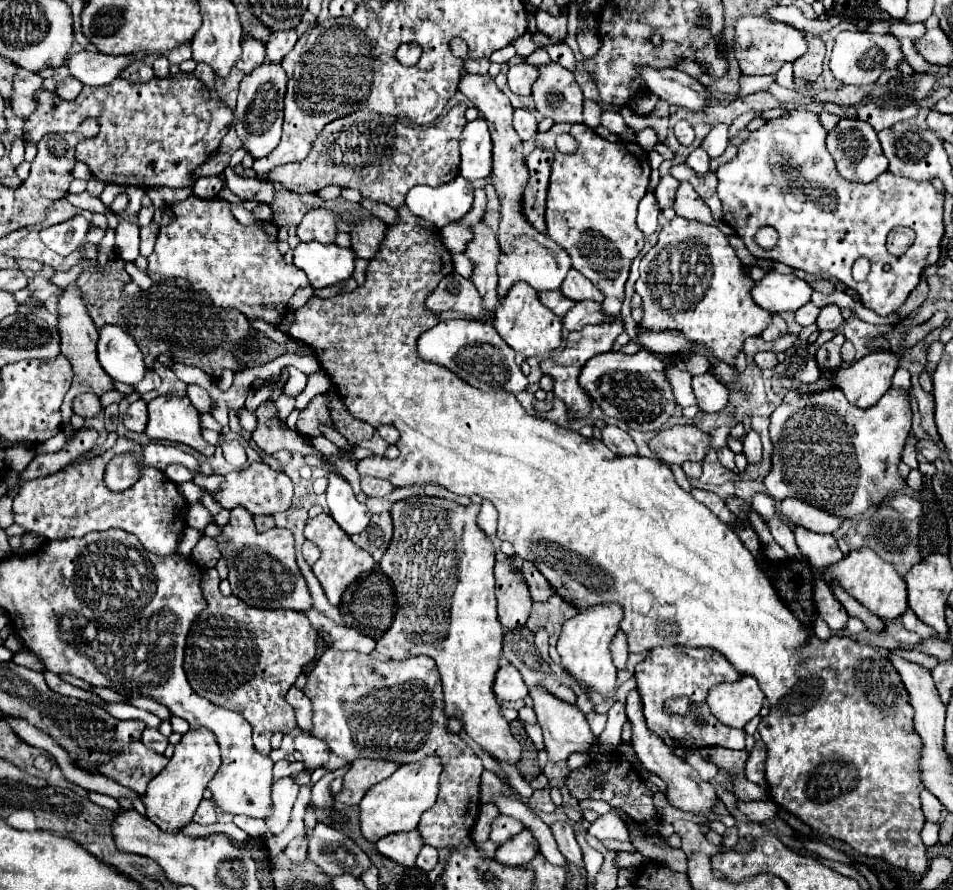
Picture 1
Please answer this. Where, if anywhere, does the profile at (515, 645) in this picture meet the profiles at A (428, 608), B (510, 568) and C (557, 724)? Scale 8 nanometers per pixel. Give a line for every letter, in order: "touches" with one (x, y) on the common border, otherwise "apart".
A: touches (502, 643)
B: touches (515, 629)
C: touches (551, 693)

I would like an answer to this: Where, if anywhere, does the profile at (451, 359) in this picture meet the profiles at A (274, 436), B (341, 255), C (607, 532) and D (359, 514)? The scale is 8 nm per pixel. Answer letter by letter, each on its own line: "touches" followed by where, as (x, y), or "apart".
A: apart
B: apart
C: touches (451, 370)
D: apart

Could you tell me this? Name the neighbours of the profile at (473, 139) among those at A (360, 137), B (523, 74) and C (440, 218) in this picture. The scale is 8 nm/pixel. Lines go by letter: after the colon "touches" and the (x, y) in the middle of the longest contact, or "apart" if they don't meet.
A: touches (459, 148)
B: apart
C: touches (465, 178)

